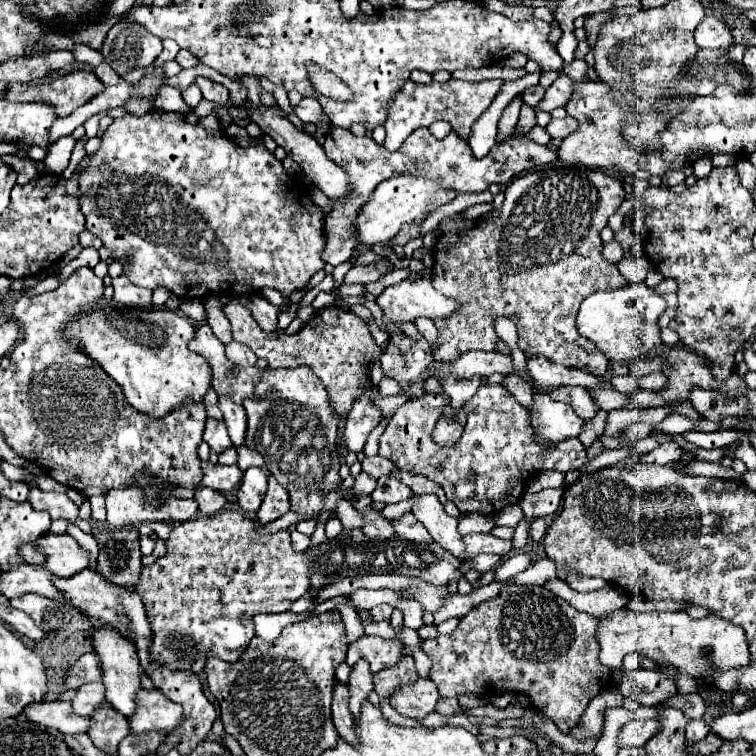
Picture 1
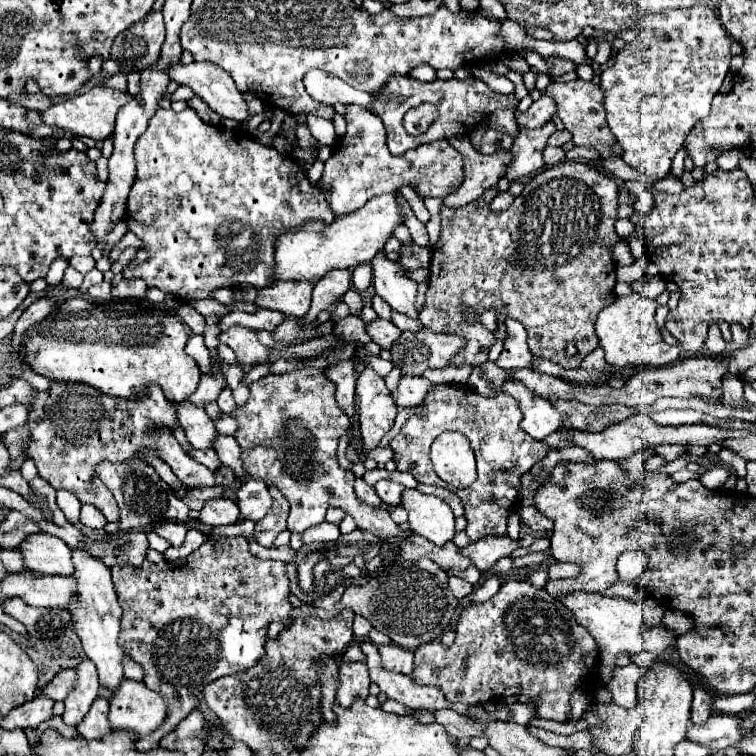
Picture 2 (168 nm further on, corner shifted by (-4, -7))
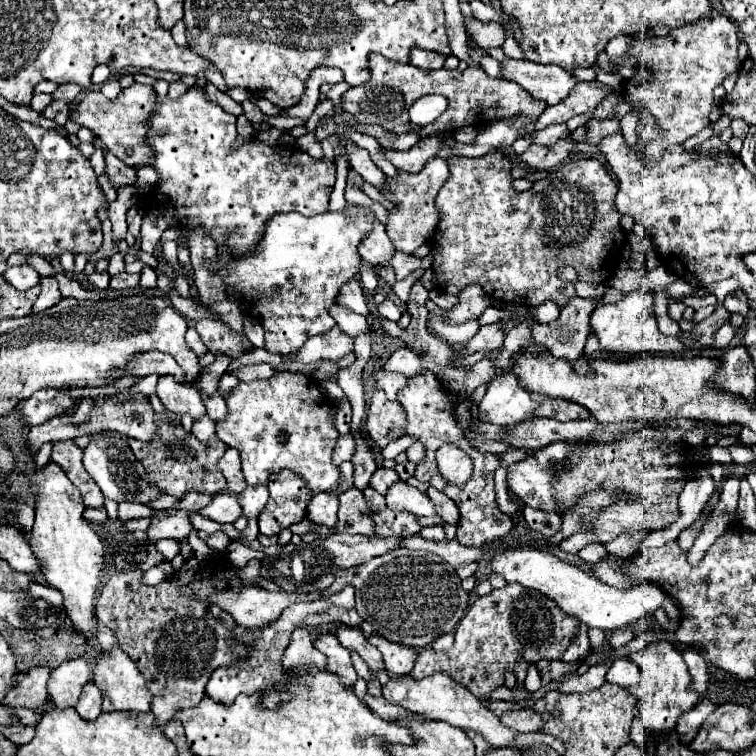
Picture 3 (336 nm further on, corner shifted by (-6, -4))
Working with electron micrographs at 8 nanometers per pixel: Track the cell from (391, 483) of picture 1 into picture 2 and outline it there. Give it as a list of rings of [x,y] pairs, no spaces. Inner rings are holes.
[[[382,479],[382,481],[378,481],[376,485],[374,485],[374,489],[376,489],[376,493],[378,493],[378,497],[386,503],[386,505],[400,505],[400,501],[402,501],[402,491],[404,491],[404,487],[400,485],[400,483],[394,483],[394,481],[390,481],[390,479]]]

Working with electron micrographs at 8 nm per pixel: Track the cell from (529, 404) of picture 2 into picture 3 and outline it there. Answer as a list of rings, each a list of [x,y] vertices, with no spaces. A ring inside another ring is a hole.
[[[504,372],[488,384],[488,390],[486,390],[478,410],[480,410],[480,420],[482,422],[490,422],[490,424],[498,424],[498,426],[516,426],[520,422],[534,420],[534,410],[538,406],[540,406],[540,402],[532,400],[532,394],[520,384],[516,374]]]

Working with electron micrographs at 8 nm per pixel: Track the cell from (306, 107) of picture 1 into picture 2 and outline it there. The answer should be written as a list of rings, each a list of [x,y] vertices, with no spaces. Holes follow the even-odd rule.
[[[308,115],[308,129],[312,131],[314,139],[320,141],[322,145],[334,145],[336,141],[336,133],[334,133],[334,125],[328,119],[316,117],[316,115]]]

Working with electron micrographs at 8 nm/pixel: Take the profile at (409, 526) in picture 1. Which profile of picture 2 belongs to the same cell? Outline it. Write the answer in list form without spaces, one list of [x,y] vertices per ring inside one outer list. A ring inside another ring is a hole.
[[[300,369],[294,373],[284,373],[284,375],[266,375],[260,381],[252,383],[250,387],[250,397],[244,405],[234,407],[230,413],[238,421],[238,433],[234,435],[238,445],[242,445],[242,461],[246,465],[248,477],[262,479],[266,485],[276,485],[282,495],[290,503],[290,515],[288,515],[288,531],[290,533],[302,533],[308,527],[322,523],[324,513],[328,507],[340,507],[346,515],[354,517],[356,527],[362,531],[370,531],[376,537],[392,537],[392,535],[410,535],[412,531],[402,531],[392,517],[384,509],[370,509],[370,505],[358,501],[354,497],[354,473],[346,471],[338,465],[336,449],[338,449],[338,439],[346,433],[348,429],[348,417],[344,411],[336,405],[334,399],[334,383],[328,381],[328,377],[318,371],[318,369]],[[286,439],[300,439],[296,447],[284,447]]]

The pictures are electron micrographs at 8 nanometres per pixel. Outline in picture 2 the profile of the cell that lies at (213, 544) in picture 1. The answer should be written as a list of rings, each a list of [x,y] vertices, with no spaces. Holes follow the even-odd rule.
[[[208,535],[206,543],[186,559],[162,563],[144,561],[138,569],[132,565],[116,565],[112,569],[112,583],[122,607],[122,649],[126,649],[130,657],[142,665],[146,687],[160,693],[168,705],[166,721],[150,733],[150,737],[140,737],[136,741],[138,751],[154,749],[160,737],[170,733],[170,729],[174,729],[198,707],[200,701],[196,695],[202,685],[254,667],[264,657],[268,623],[290,621],[288,613],[292,605],[288,603],[290,587],[286,579],[286,563],[254,557],[248,551],[248,541],[244,537]]]

